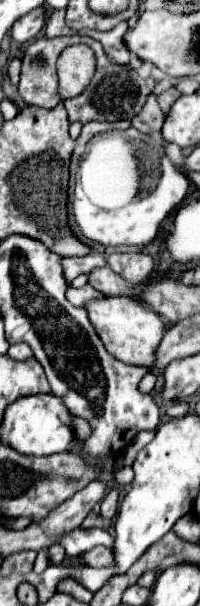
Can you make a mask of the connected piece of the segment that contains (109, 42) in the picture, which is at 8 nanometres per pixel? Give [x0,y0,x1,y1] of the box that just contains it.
[84,21,130,65]

